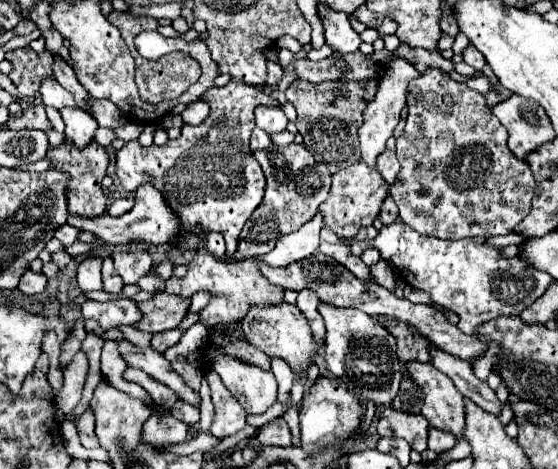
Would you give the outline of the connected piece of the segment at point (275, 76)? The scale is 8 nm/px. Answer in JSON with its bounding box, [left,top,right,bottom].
[266,61,284,85]

